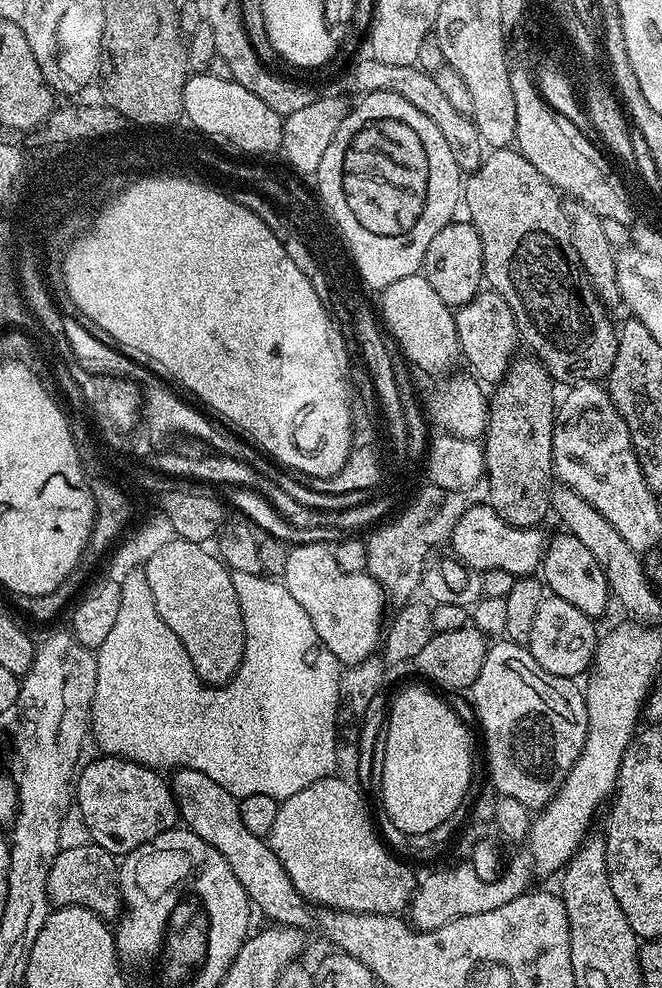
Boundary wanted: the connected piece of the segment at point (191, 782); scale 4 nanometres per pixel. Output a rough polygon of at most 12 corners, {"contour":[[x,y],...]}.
{"contour":[[175,769],[179,819],[226,858],[273,925],[308,930],[313,905],[267,839],[246,830],[237,797]]}

